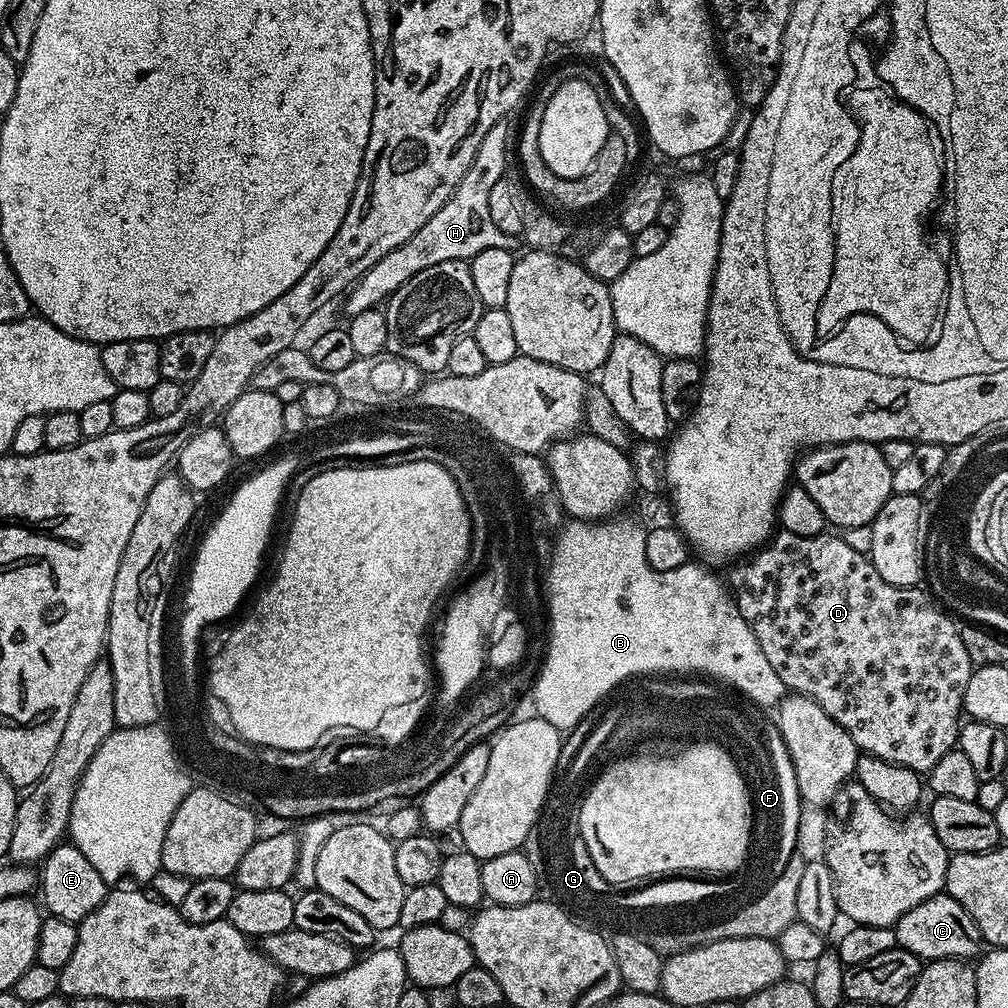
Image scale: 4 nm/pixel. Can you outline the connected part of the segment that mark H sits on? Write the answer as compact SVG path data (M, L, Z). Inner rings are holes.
M501 122L486 130L486 138L478 145L478 154L474 154L474 162L466 170L462 182L450 194L448 201L433 214L406 242L390 250L390 254L377 256L374 263L369 264L366 271L361 272L344 300L345 317L351 318L362 314L367 308L380 308L396 291L414 274L422 274L422 270L430 270L430 266L438 266L438 262L451 260L471 261L473 256L482 254L482 250L491 248L515 249L517 237L502 234L498 226L494 226L494 218L490 218L490 186L498 182L510 157L508 151L507 123Z

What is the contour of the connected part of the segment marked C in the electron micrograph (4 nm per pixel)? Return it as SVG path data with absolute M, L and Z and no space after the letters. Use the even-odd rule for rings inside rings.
M947 894L931 896L926 902L918 902L914 910L906 910L902 918L894 925L896 943L901 948L910 950L922 962L929 960L967 960L975 961L982 952L982 941L974 918L958 906L958 902Z

